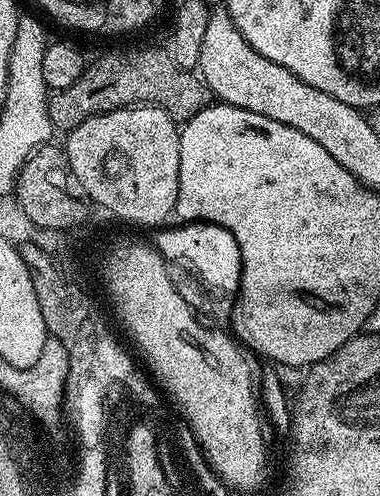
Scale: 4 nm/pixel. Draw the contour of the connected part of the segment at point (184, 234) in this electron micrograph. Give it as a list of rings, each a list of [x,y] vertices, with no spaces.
[[[187,221],[176,226],[164,226],[157,229],[153,247],[161,253],[164,260],[187,260],[197,272],[199,278],[206,284],[204,298],[198,305],[201,310],[216,326],[227,327],[234,312],[234,303],[237,300],[239,280],[242,277],[242,259],[240,258],[239,243],[235,236],[226,227],[210,221]]]

